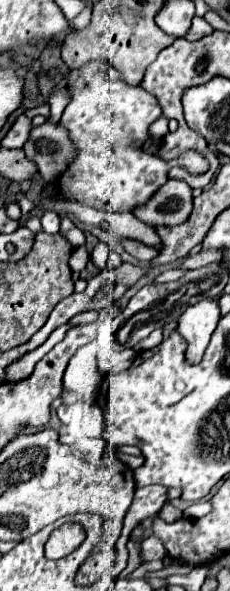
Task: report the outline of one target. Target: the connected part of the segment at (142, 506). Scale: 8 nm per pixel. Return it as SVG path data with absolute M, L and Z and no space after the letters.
M148 485L148 487L138 487L134 501L130 505L130 511L124 517L124 527L120 535L120 561L118 561L118 571L126 567L126 541L130 537L130 531L144 521L146 517L158 513L164 503L168 501L168 489L160 485Z

